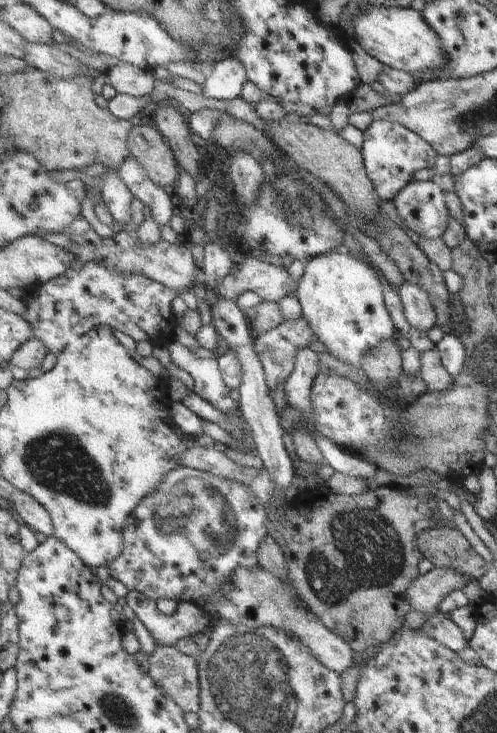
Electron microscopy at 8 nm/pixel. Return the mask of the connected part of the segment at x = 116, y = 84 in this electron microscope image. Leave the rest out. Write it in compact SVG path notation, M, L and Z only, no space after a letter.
M119 62L107 70L107 82L117 93L128 94L135 98L149 96L153 83L157 81L149 70Z

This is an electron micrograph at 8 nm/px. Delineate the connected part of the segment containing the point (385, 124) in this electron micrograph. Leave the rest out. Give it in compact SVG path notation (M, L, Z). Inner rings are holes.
M374 120L365 130L365 146L362 148L363 158L369 178L374 182L378 195L389 201L397 198L397 194L413 182L413 174L423 168L433 169L437 152L424 139L405 128L403 124L395 124L393 120Z

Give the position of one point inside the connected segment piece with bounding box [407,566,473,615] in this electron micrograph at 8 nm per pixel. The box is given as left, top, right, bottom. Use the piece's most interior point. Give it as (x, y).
(425, 594)

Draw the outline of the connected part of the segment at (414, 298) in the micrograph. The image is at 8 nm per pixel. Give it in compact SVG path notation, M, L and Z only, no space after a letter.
M405 281L398 289L409 324L415 330L427 334L438 321L429 292L425 288L421 288L419 284L409 281Z

